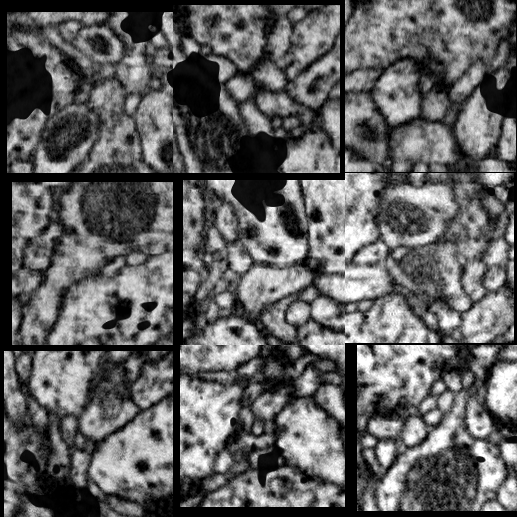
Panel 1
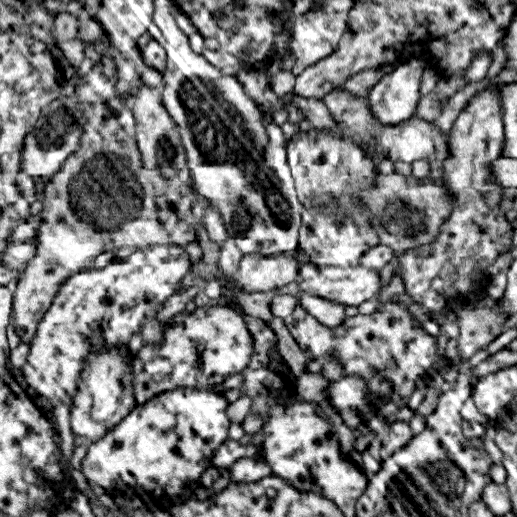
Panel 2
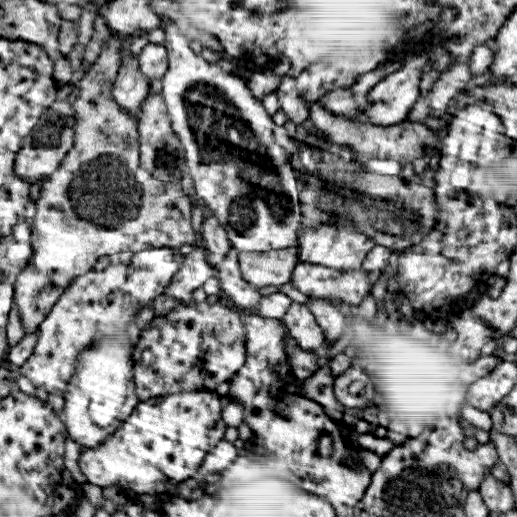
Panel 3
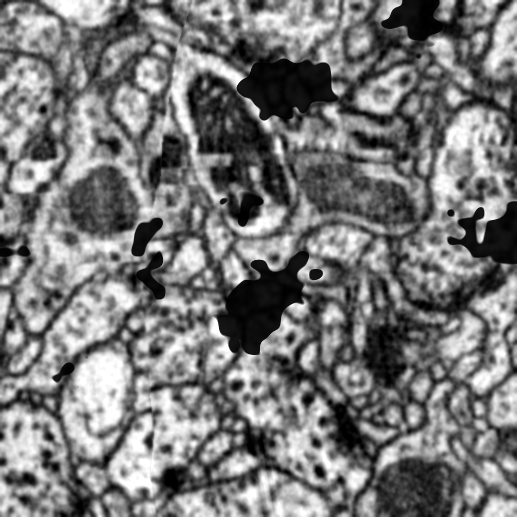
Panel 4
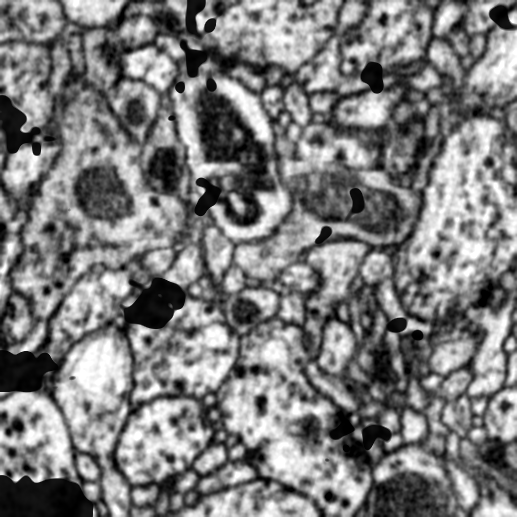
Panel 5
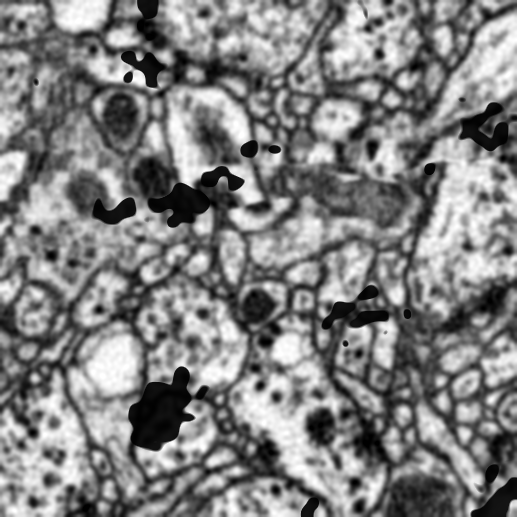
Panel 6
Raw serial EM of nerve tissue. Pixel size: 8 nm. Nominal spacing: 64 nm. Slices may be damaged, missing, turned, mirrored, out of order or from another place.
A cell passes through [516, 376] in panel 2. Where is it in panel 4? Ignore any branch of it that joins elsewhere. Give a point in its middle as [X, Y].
[498, 307]

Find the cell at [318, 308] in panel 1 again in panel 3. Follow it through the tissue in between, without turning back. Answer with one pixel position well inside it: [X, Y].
[329, 318]

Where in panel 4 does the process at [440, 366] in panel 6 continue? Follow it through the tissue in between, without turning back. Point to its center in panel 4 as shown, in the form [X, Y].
[469, 338]

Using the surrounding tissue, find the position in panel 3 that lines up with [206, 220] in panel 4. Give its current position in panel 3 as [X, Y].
[205, 230]

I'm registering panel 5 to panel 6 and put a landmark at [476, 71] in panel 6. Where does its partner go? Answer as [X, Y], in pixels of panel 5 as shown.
[491, 67]

